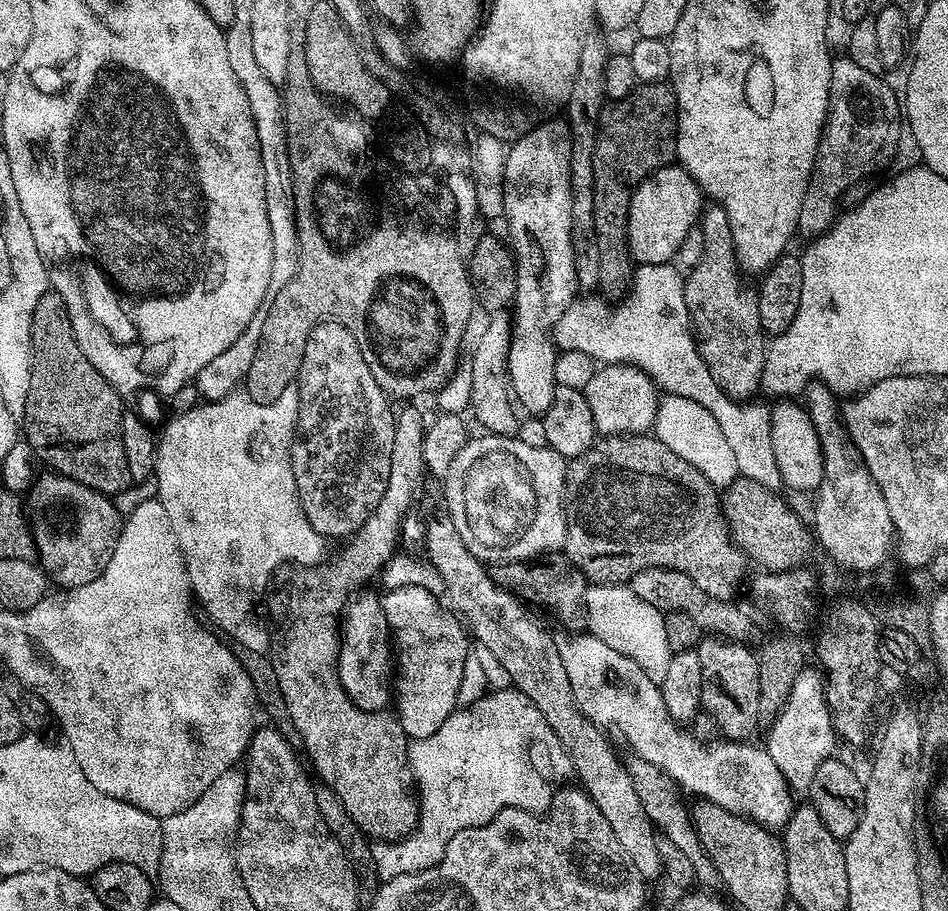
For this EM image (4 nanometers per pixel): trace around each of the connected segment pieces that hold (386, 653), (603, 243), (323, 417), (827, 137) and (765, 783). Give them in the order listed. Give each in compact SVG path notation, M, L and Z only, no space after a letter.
M368 591L353 595L342 613L336 673L346 694L359 708L382 712L389 707L394 696L394 648L390 643L383 599Z
M668 82L637 83L626 98L605 103L600 109L592 151L592 193L600 284L605 293L629 291L634 271L634 261L628 255L626 243L630 198L651 172L669 167L676 160L677 115L676 91Z
M321 320L316 324L306 338L306 350L302 354L302 366L300 367L299 380L296 382L298 388L298 422L296 423L296 436L292 439L292 465L294 466L294 482L298 490L298 498L302 510L306 514L306 522L318 530L318 534L325 538L331 536L351 537L353 532L357 532L370 518L370 514L382 502L382 494L386 494L386 482L390 482L390 454L394 450L394 426L396 418L394 408L391 408L389 397L384 395L383 390L374 382L374 374L370 374L370 366L366 366L366 358L362 358L362 350L346 330L336 320Z
M833 59L832 77L828 87L828 119L816 151L812 176L802 198L796 223L799 235L807 238L823 236L837 219L836 203L840 188L854 183L867 168L880 172L896 159L901 121L898 116L898 92L891 88L875 71L863 69L852 59Z
M591 634L564 635L568 636L555 637L556 649L566 668L566 678L570 678L574 701L587 720L613 741L624 739L633 757L660 767L685 793L693 792L700 796L696 798L745 816L764 828L783 829L792 817L794 792L764 746L727 738L699 740L688 732L692 730L670 718L660 685L646 678L646 670L634 658L618 654L614 646L606 646L602 638Z

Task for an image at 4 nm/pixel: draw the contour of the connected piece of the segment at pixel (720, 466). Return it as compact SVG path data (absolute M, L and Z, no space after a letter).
M661 395L660 405L656 411L654 435L678 458L686 458L694 470L698 470L711 484L727 486L733 484L740 476L738 461L734 458L734 449L726 443L726 437L718 426L717 420L710 415L710 410L698 402L690 402L690 398Z

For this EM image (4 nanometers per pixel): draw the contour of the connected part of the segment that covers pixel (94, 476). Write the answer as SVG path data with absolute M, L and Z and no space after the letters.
M51 290L42 294L42 298L38 298L38 306L34 306L32 311L32 373L30 374L30 394L26 394L26 406L22 417L23 435L29 446L36 451L37 461L44 463L45 460L51 471L82 482L82 486L90 486L109 498L116 498L119 492L133 487L134 482L130 478L130 466L126 466L126 454L122 446L122 418L126 411L126 405L120 400L123 400L121 393L116 392L114 386L110 386L110 382L106 382L106 378L102 378L102 374L98 374L98 370L94 370L94 366L90 366L86 354L82 354L82 350L78 350L78 342L74 342L74 330L70 326L70 314L66 310L66 302L62 302L59 294Z

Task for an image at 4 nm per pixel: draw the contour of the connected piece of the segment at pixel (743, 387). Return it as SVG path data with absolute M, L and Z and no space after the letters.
M719 202L705 207L698 227L704 235L702 262L684 277L686 310L692 319L692 331L702 358L714 374L714 382L727 396L744 402L761 391L760 379L766 351L766 333L756 305L755 295L744 293L740 285L742 269L736 260L734 234L730 232L730 218Z

